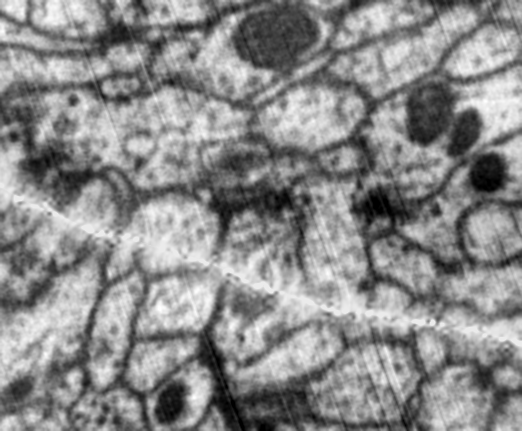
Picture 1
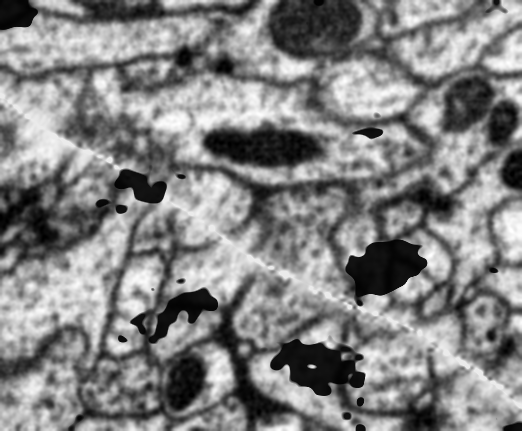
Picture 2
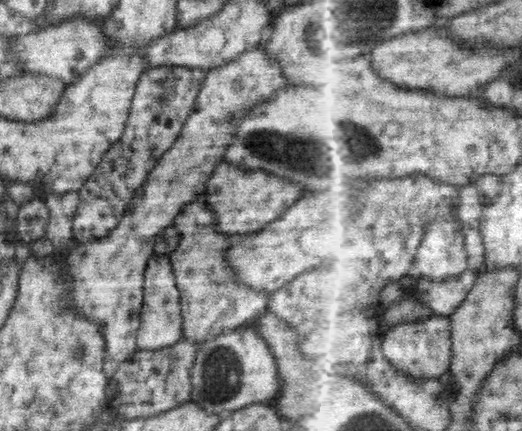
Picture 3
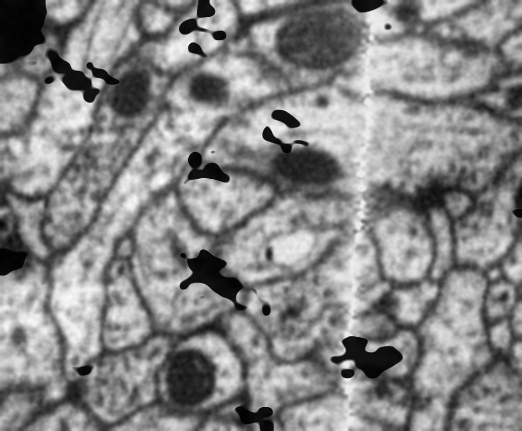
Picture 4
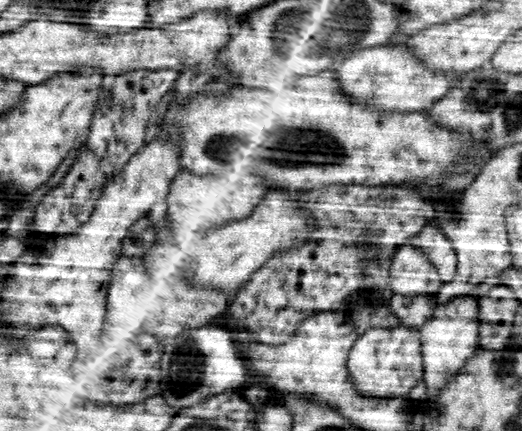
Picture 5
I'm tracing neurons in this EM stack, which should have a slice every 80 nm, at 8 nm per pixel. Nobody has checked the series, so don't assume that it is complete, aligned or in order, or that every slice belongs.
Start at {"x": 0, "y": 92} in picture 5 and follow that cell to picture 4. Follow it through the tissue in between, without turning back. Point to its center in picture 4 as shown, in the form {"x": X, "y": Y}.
{"x": 8, "y": 108}

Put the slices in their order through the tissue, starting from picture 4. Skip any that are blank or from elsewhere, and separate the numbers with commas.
4, 3, 5, 2, 1

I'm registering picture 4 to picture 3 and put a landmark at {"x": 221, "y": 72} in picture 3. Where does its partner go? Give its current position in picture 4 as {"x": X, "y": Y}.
{"x": 191, "y": 77}

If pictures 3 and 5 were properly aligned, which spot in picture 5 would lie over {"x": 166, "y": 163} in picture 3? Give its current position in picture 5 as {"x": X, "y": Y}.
{"x": 130, "y": 165}

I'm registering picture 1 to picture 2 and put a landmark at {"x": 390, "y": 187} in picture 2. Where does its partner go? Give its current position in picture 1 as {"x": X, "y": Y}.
{"x": 361, "y": 197}

